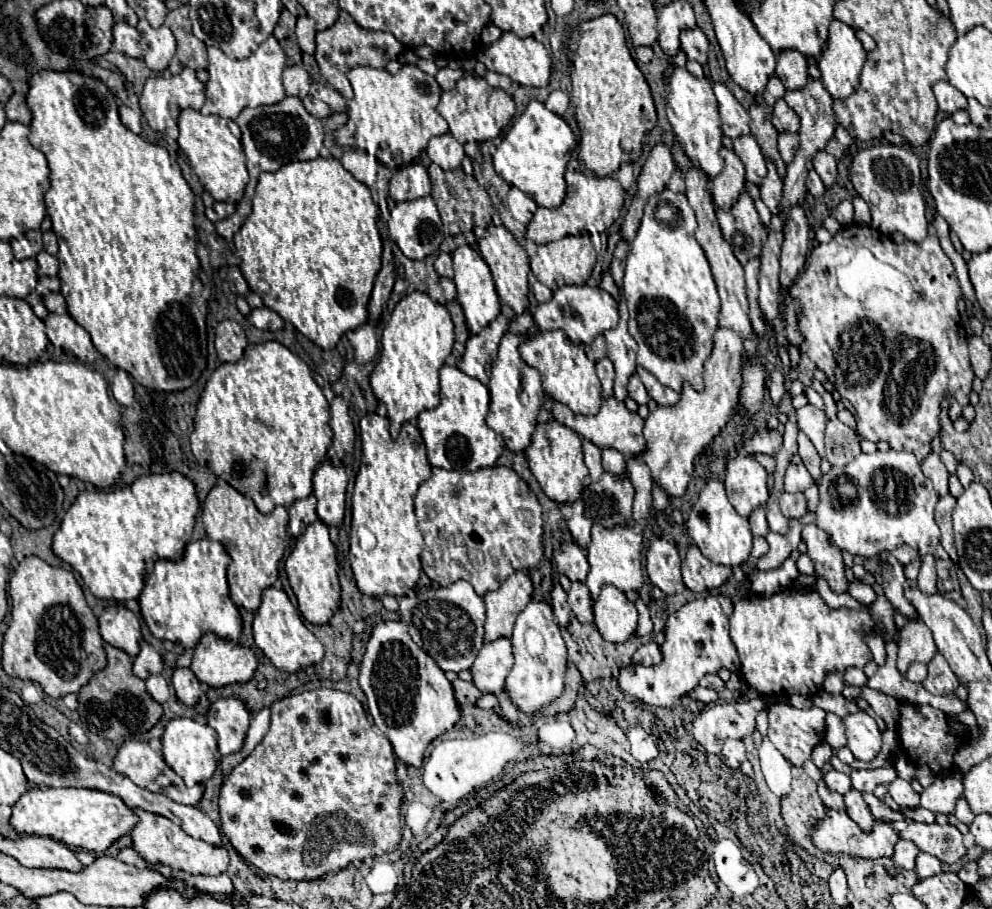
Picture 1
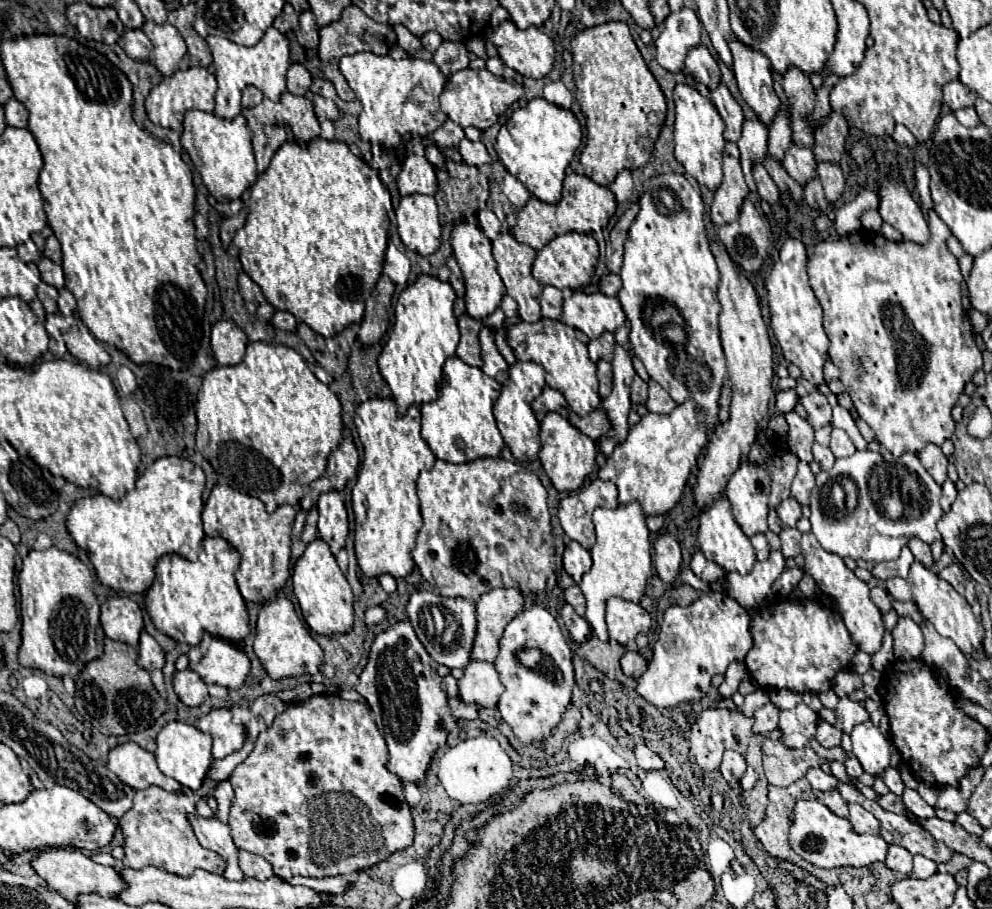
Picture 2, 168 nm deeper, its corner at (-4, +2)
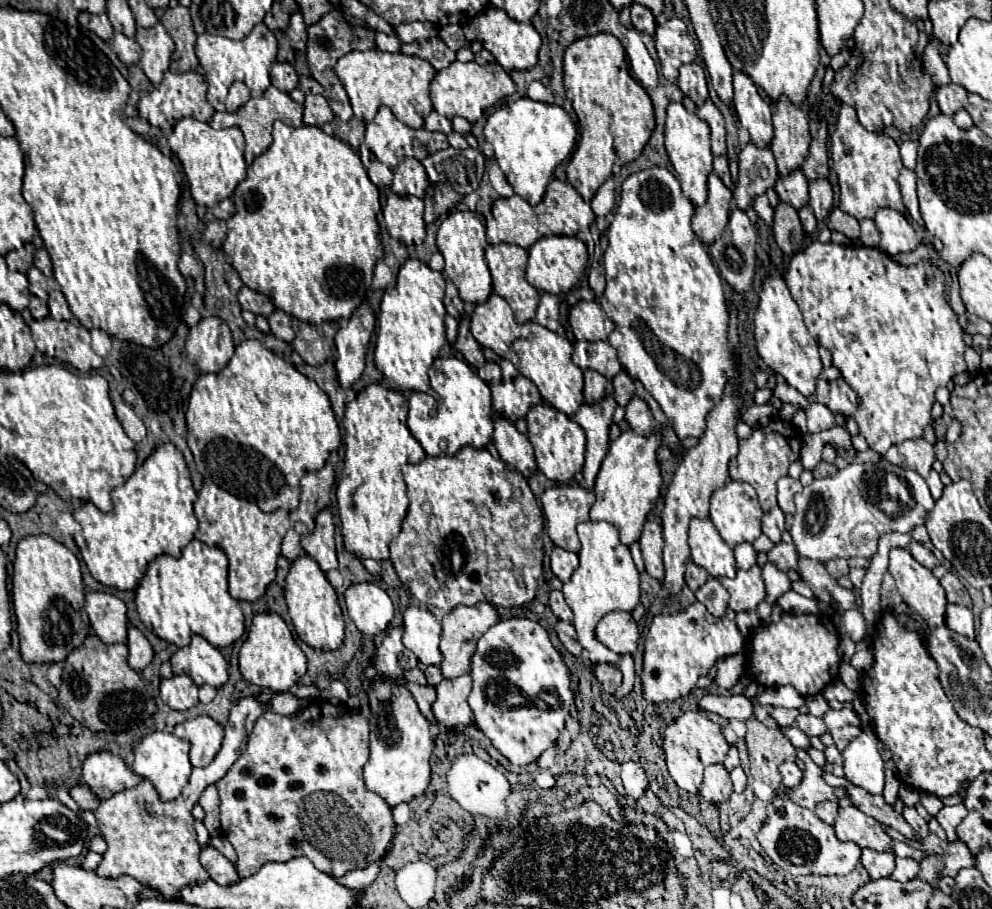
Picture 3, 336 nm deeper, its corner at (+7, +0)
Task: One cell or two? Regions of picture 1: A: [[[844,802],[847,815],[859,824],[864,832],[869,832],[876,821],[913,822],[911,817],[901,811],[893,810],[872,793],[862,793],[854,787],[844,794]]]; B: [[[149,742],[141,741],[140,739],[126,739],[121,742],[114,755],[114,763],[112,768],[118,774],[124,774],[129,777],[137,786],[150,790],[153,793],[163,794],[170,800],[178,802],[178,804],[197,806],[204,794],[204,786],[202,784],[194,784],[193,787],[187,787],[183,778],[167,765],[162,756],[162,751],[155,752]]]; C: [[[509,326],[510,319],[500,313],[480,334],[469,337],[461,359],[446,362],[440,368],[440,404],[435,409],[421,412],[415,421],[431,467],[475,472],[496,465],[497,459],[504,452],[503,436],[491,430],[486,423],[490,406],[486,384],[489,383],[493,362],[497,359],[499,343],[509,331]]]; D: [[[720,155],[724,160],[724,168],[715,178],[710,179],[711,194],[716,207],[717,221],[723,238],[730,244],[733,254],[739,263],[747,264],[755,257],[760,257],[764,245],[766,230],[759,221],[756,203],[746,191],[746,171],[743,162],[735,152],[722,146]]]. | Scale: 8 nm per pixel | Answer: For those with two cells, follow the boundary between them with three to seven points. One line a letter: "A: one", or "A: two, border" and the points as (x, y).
A: two, border (863, 793), (862, 798), (876, 820)
B: one
C: two, border (452, 362), (464, 373), (476, 377), (485, 385)
D: two, border (745, 191), (738, 196), (729, 209), (716, 209)

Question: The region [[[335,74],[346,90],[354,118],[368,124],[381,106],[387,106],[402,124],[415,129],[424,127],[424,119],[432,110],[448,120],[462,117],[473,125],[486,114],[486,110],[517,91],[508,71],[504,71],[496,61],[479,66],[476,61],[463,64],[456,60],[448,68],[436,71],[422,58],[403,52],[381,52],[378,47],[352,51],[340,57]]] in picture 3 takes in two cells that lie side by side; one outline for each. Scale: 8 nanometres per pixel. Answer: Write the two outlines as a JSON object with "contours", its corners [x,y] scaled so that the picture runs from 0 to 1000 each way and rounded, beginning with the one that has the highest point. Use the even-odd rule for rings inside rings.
{"contours":[[[[381,52],[355,56],[341,65],[338,81],[349,99],[356,129],[368,136],[377,132],[384,117],[390,117],[405,136],[422,142],[427,140],[427,131],[436,121],[432,97],[440,76],[425,64],[406,57],[384,57]]],[[[460,66],[452,75],[440,78],[440,84],[433,92],[432,106],[436,121],[441,125],[455,133],[456,130],[466,129],[477,138],[490,125],[490,121],[494,121],[504,110],[520,100],[521,96],[516,85],[500,67],[490,73],[483,73],[480,67],[467,70]]]]}

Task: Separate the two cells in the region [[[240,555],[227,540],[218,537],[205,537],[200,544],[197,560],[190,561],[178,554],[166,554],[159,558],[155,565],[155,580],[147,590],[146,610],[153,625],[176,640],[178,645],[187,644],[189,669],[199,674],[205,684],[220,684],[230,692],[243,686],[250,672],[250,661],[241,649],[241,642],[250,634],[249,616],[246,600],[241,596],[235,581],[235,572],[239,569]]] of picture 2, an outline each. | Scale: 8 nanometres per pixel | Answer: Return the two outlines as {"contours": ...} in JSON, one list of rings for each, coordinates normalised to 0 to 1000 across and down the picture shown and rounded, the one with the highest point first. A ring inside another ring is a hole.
{"contours":[[[[207,591],[202,598],[199,616],[192,617],[179,609],[167,609],[156,622],[156,638],[148,649],[147,671],[154,688],[177,704],[179,710],[198,711],[206,696],[243,708],[252,697],[248,660],[243,656],[237,639],[242,611],[229,594]]],[[[206,696],[203,705],[198,711],[189,713],[191,736],[201,741],[207,752],[222,752],[232,761],[245,755],[252,739],[252,727],[241,708],[233,707],[225,702],[220,702],[211,696]]]]}

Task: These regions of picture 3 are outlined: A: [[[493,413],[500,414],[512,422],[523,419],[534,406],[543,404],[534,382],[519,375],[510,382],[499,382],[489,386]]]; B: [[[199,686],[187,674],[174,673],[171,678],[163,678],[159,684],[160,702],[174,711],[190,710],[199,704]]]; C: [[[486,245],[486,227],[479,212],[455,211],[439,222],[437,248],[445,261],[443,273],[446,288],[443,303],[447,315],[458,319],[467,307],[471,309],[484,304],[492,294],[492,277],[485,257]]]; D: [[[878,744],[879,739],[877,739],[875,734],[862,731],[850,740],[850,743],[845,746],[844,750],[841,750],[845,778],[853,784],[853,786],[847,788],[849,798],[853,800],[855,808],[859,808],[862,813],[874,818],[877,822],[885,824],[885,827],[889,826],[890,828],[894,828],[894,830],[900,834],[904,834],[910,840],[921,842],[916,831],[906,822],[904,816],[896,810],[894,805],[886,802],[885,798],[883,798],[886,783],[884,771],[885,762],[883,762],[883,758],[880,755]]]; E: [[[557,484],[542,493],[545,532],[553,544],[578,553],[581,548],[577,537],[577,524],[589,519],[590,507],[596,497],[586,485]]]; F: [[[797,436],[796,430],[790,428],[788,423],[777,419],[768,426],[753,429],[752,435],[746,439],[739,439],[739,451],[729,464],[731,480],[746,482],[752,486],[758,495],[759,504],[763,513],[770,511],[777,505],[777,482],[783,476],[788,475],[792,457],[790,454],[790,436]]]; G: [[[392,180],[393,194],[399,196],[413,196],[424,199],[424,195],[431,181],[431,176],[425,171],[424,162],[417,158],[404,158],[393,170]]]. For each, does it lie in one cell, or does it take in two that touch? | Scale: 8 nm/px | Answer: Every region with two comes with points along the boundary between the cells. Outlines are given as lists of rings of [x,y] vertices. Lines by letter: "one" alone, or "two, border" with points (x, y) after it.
A: one
B: one
C: two, border (446, 278), (452, 282), (466, 307)
D: two, border (853, 785), (863, 787), (869, 793), (879, 793), (882, 795)
E: one
F: one
G: one

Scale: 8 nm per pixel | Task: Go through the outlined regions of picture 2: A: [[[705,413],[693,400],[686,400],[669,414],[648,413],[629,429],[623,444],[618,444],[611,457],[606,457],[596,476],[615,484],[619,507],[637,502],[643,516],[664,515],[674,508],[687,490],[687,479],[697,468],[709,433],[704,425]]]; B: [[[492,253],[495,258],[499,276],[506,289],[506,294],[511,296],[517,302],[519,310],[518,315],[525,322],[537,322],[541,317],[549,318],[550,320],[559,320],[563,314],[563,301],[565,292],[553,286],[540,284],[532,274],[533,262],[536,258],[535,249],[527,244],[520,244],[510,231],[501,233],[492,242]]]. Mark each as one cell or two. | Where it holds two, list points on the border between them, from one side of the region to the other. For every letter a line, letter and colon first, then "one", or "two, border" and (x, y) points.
A: one
B: two, border (544, 287), (539, 301), (542, 316)

